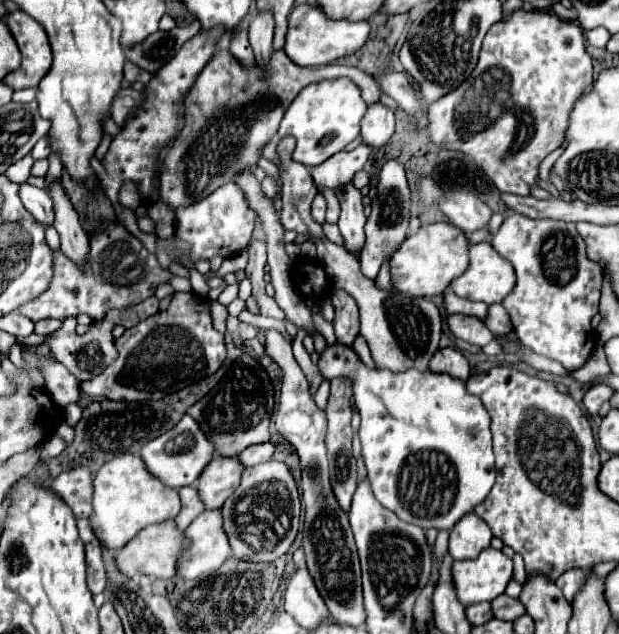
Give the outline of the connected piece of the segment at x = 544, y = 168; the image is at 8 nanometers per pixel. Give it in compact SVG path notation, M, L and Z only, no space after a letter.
M560 147L553 152L551 152L540 164L539 166L539 177L546 182L550 182L549 174L552 164L559 158L562 150L564 148Z

